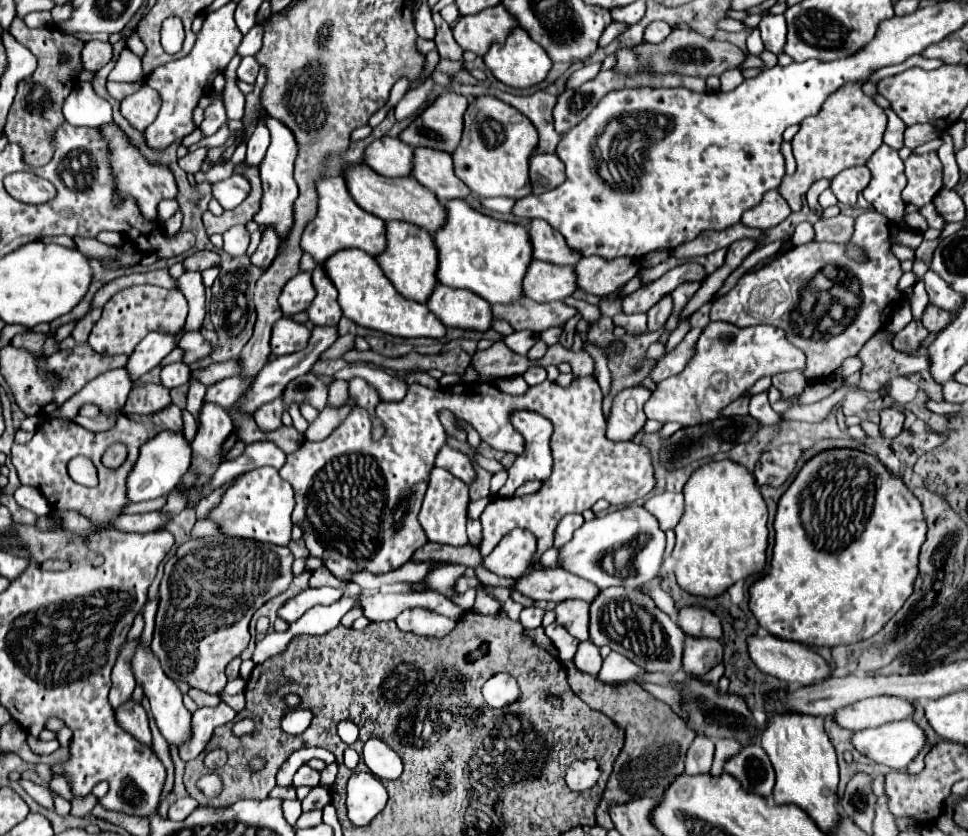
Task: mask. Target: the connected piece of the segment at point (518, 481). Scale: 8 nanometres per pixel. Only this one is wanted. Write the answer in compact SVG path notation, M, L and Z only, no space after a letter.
M527 410L515 412L511 420L513 424L517 424L517 430L523 434L527 446L525 446L525 452L517 456L513 466L507 470L509 478L505 486L499 490L501 498L511 498L513 492L529 480L545 482L551 476L551 474L543 474L543 464L551 460L551 448L549 448L551 422Z

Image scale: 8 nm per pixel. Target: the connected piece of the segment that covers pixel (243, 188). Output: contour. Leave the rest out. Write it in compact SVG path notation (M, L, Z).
M233 174L227 180L213 184L213 196L225 210L233 210L249 196L249 182L241 174Z

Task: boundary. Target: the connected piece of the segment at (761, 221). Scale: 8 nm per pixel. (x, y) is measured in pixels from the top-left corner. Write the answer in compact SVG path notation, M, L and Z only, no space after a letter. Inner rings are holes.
M771 190L763 196L763 202L759 206L747 210L741 218L741 222L749 228L759 228L759 230L769 230L777 224L781 224L787 216L791 214L791 208L783 198L779 198L777 190Z

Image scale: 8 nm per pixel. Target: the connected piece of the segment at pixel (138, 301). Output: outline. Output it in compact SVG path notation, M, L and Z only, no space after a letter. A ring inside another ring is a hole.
M131 286L117 292L105 306L103 316L89 334L89 346L97 354L131 354L135 346L149 334L179 334L187 318L187 300L179 290L165 290L159 286Z

